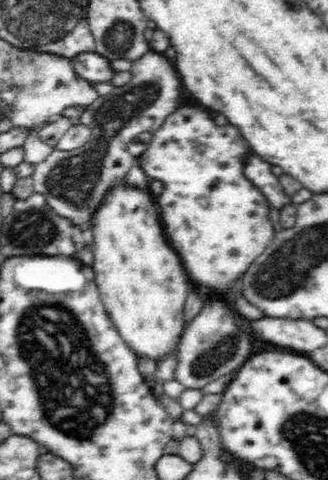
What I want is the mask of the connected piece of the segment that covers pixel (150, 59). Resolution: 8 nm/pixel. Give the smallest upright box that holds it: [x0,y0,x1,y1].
[32,50,182,242]

